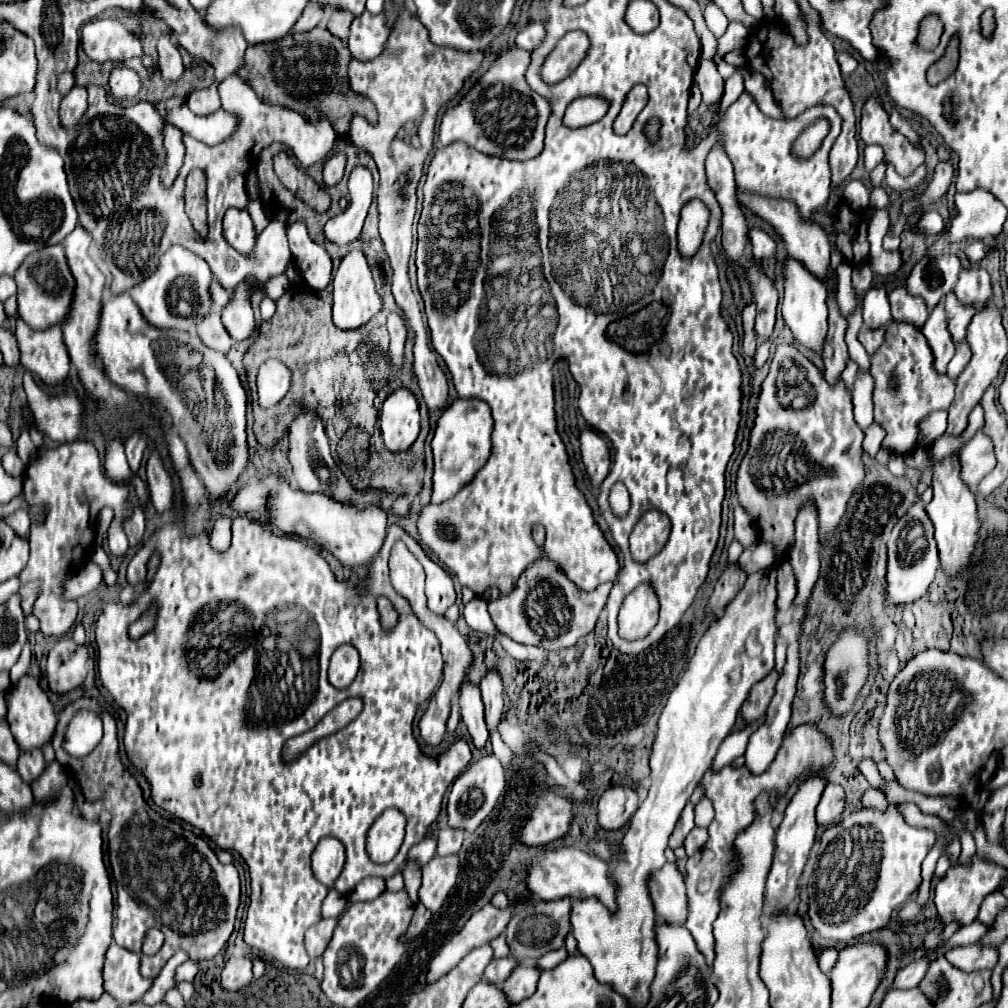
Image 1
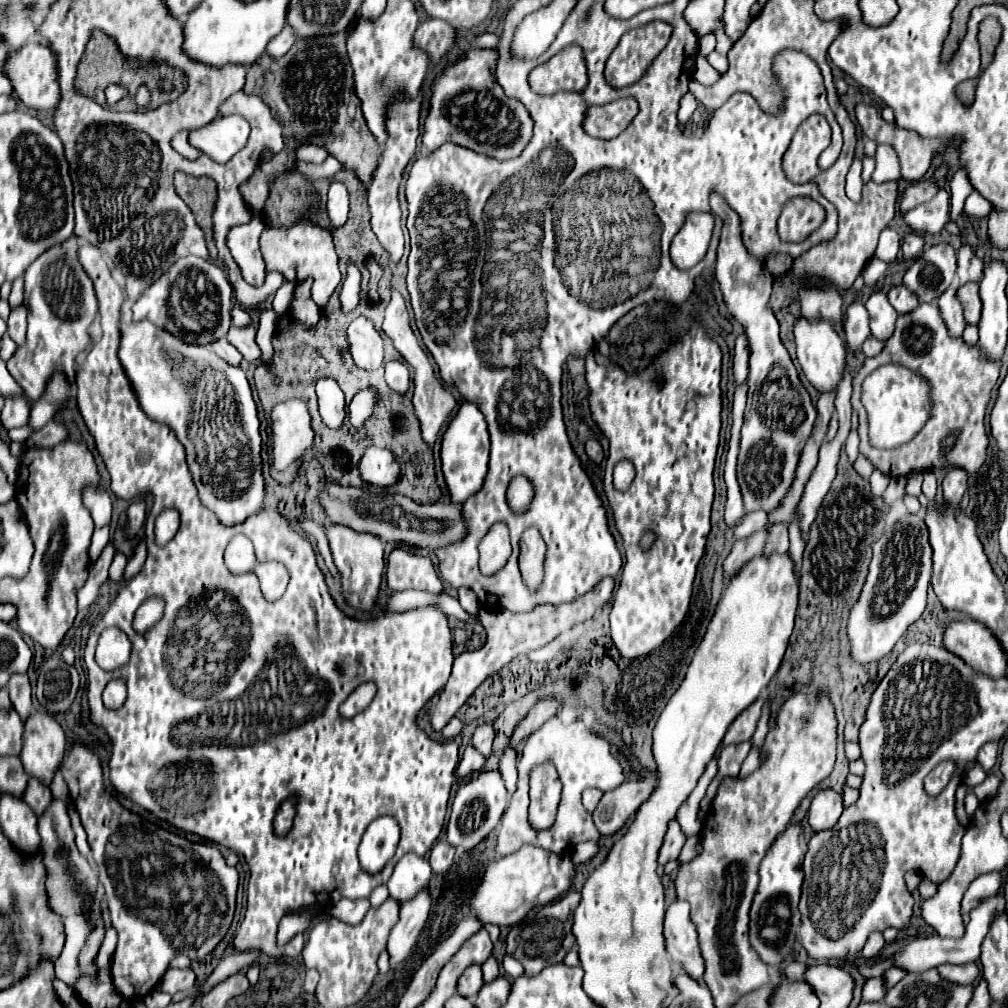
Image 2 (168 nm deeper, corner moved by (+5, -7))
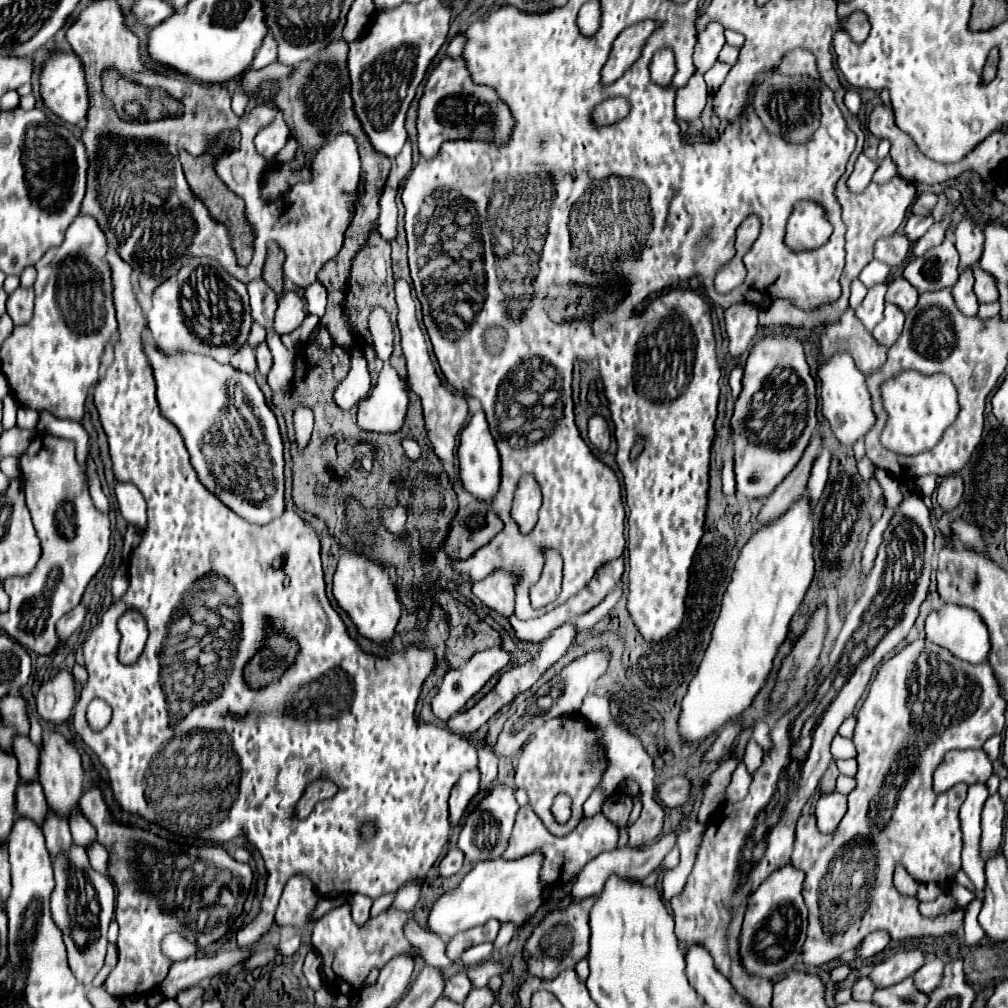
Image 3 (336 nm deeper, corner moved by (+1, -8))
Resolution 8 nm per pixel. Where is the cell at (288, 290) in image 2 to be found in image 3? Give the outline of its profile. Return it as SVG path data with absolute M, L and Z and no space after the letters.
M318 280L304 290L304 300L306 300L310 314L316 314L318 318L324 316L324 312L326 312L326 288Z

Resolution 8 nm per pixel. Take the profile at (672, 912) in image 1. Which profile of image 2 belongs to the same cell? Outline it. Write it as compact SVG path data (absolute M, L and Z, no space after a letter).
M674 901L664 915L664 937L670 959L678 963L688 975L700 979L704 973L704 961L696 941L696 929L690 921L690 905Z

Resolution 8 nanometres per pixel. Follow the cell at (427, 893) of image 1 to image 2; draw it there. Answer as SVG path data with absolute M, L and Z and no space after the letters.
M426 891L418 893L414 899L404 901L400 907L400 921L390 933L388 939L388 953L390 953L390 967L396 967L400 961L404 961L412 947L416 945L418 933L422 931L428 915L430 915L432 897Z

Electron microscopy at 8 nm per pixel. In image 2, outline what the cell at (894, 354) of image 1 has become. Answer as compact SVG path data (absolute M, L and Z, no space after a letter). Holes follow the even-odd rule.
M920 303L912 313L900 315L896 321L894 335L886 341L884 349L876 355L864 361L862 369L854 373L854 393L852 393L852 407L858 409L860 415L860 451L864 457L874 465L874 469L882 471L888 477L900 477L914 471L926 471L934 467L964 467L970 475L976 475L976 471L986 461L986 449L988 449L988 435L984 427L986 407L990 401L992 387L998 379L1000 363L984 361L978 347L968 347L962 339L948 341L948 333L944 333L944 323L940 321L940 311L936 303ZM886 363L900 363L908 367L910 371L916 371L930 387L932 397L932 411L924 427L916 433L916 437L898 449L876 449L870 445L868 439L868 417L866 409L860 401L862 393L862 381L880 365ZM958 433L956 445L942 455L940 443L946 435Z

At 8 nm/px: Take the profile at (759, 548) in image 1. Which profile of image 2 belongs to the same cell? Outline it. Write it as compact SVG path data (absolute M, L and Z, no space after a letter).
M774 525L766 539L762 555L770 553L786 553L788 551L788 525Z

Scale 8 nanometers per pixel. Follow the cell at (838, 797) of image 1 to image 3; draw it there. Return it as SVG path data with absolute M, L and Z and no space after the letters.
M832 792L826 796L820 796L820 800L816 802L816 818L818 818L818 828L828 834L832 830L836 830L836 826L840 824L840 820L846 814L846 796Z

